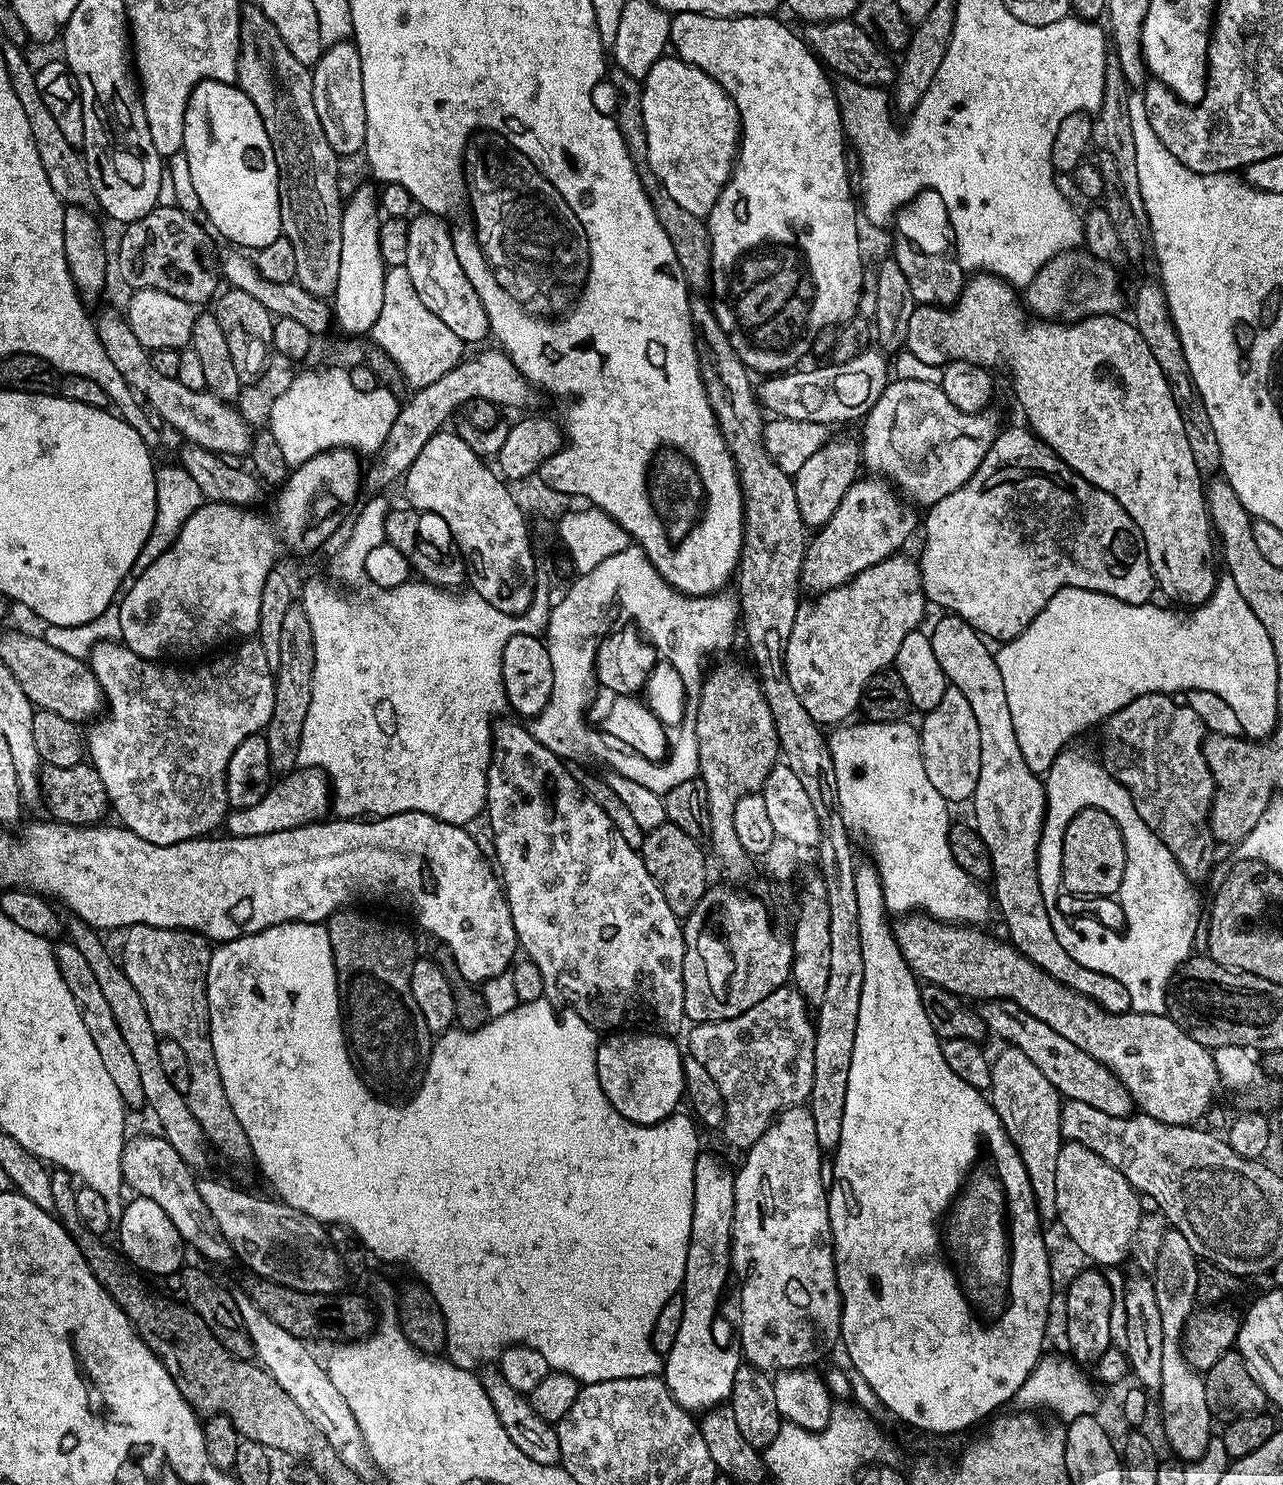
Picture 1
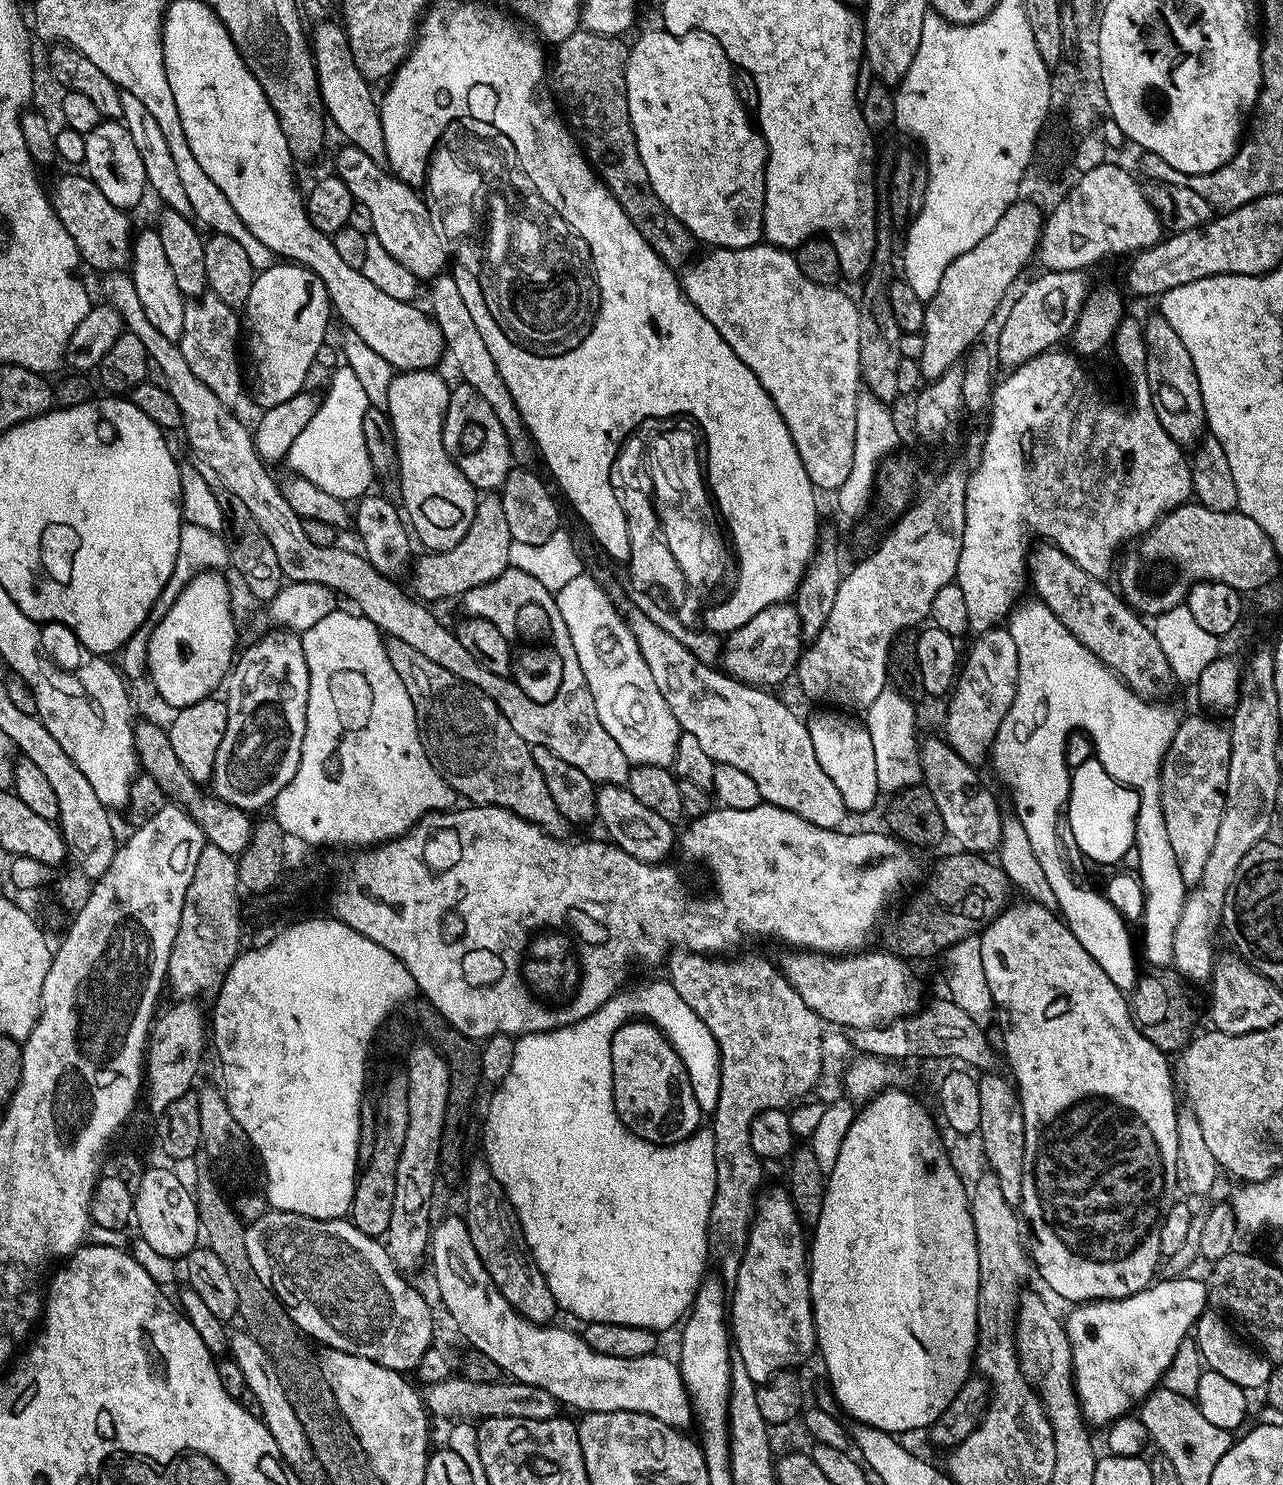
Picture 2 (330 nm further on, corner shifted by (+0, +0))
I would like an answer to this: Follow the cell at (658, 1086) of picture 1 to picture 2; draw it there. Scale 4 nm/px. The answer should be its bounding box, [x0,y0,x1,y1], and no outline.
[612,1018,702,1144]

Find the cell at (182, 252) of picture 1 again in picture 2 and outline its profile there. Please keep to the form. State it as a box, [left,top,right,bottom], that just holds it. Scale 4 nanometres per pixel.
[50,175,130,274]

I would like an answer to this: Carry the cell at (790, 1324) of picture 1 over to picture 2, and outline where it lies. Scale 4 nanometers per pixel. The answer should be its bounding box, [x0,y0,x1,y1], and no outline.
[730,1187,817,1386]

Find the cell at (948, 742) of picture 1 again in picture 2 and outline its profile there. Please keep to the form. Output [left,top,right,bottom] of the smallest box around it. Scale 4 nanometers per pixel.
[943,627,1018,766]

